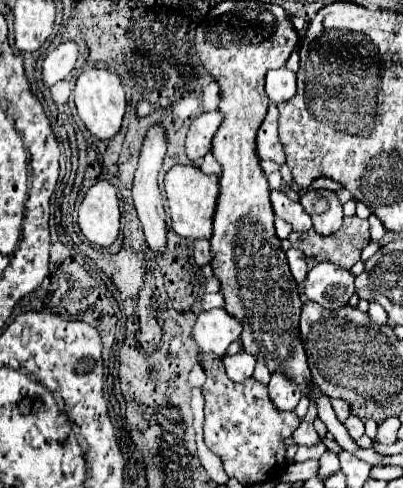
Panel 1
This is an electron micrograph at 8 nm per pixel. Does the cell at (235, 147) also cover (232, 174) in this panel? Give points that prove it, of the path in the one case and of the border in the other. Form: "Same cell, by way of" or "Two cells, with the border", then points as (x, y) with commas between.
Same cell, by way of (236, 161)

